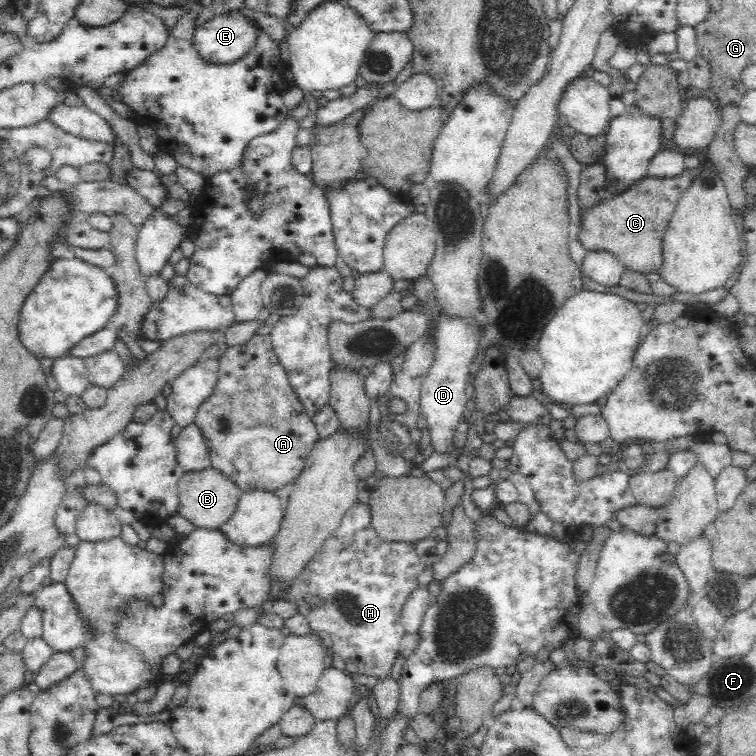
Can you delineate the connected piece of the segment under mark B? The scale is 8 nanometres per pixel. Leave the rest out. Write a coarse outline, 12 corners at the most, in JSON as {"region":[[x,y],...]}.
{"region":[[214,468],[186,472],[177,513],[219,529],[243,493]]}

